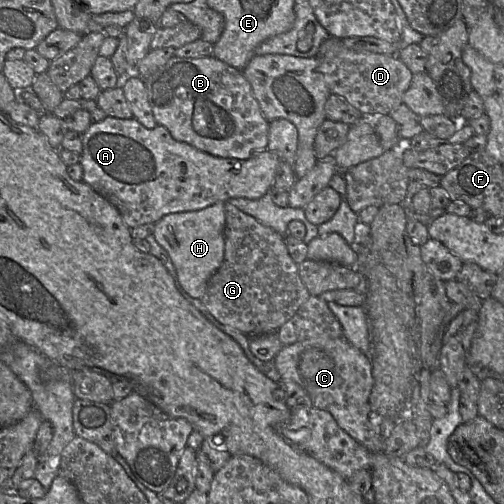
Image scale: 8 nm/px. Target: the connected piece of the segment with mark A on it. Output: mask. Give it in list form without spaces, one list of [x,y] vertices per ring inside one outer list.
[[[107,116],[100,122],[93,122],[82,134],[82,144],[82,181],[113,204],[130,229],[146,223],[154,224],[167,214],[201,210],[231,198],[259,199],[273,187],[277,167],[282,162],[269,150],[256,151],[248,159],[213,156],[175,140],[164,126],[158,124],[148,129],[134,117],[119,119]]]

